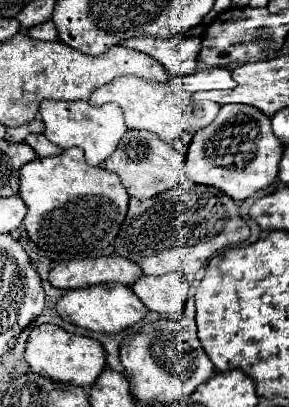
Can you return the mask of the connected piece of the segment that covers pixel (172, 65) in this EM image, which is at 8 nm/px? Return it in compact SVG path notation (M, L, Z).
M176 35L172 39L156 39L156 37L132 37L124 43L124 47L142 51L164 65L164 69L172 77L180 77L196 71L198 53L200 53L200 37Z

